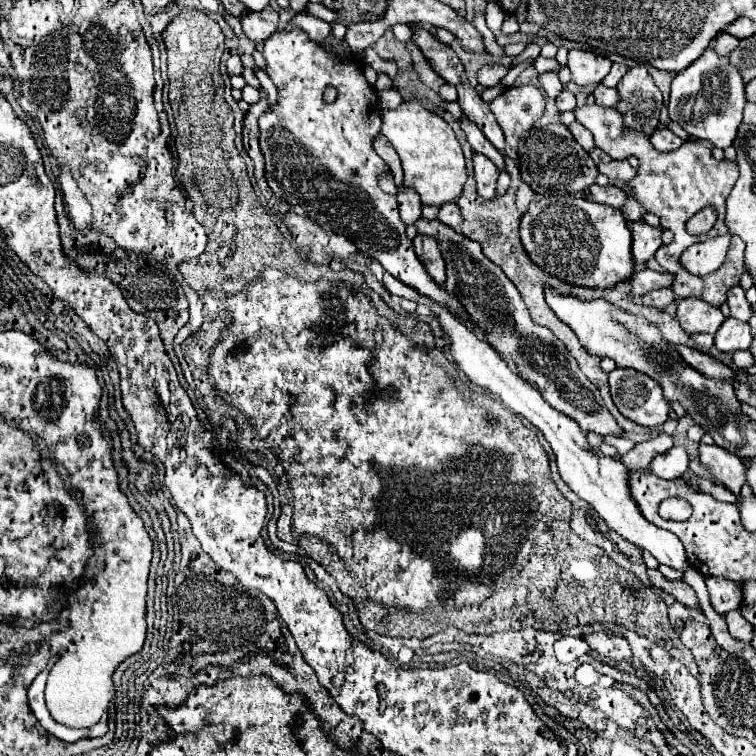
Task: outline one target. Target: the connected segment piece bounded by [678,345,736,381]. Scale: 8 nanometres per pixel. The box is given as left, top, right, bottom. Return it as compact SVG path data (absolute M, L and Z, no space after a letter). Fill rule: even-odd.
M680 345L678 351L680 351L680 355L684 357L684 361L686 361L690 367L694 367L696 371L704 373L704 377L722 379L722 381L734 381L734 379L736 379L736 373L734 373L728 365L720 363L718 359L710 357L708 353L690 349L690 347L686 347L686 345Z

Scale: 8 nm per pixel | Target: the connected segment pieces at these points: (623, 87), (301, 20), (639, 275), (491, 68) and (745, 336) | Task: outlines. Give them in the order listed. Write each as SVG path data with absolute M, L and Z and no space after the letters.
M646 67L630 69L616 89L620 93L616 111L624 117L624 131L636 131L650 137L650 133L658 129L664 101L662 91L656 87Z
M298 13L290 19L290 23L286 25L284 31L294 31L294 29L302 29L312 41L318 41L322 43L328 35L330 35L330 23L318 19L318 17L312 17L312 15L306 15L306 13Z
M642 269L642 271L636 271L628 283L632 287L632 295L640 297L652 289L658 289L658 287L670 287L674 281L674 276L670 273L656 273L656 271L650 271L650 269Z
M494 63L494 65L484 65L480 71L478 71L478 83L484 85L484 87L494 87L504 75L506 75L506 67L500 65L500 63Z
M728 317L714 335L714 347L724 353L748 349L750 341L752 341L752 333L748 323L742 323L734 317Z

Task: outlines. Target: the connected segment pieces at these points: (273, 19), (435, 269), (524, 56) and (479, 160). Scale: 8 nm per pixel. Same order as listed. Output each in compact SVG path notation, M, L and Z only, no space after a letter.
M266 7L266 9L258 11L258 13L246 11L244 17L240 17L240 23L242 23L242 29L244 29L248 39L264 41L276 31L278 13L272 7Z
M416 235L416 239L414 239L414 251L416 251L416 257L420 259L420 263L424 265L424 269L428 271L428 275L440 287L444 287L446 271L444 271L444 259L442 259L442 255L438 251L438 241L434 237Z
M531 43L521 54L512 59L511 66L519 64L522 61L525 61L530 58L537 58L540 55L540 52L541 47L538 46L536 43Z
M474 153L474 177L476 177L478 193L484 199L492 199L496 195L498 169L496 169L496 165L488 157L484 157L480 153Z

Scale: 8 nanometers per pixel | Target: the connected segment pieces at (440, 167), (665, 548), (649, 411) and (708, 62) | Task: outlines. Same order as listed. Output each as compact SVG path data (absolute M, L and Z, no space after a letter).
M408 101L394 111L382 111L382 135L388 137L388 141L400 155L404 181L410 189L416 189L422 199L422 205L438 207L444 203L458 201L466 181L464 155L452 127L442 117L424 109L418 101Z
M384 273L382 283L384 283L384 287L388 289L390 295L414 301L418 305L426 305L432 311L432 315L438 319L438 323L442 327L444 337L450 339L450 353L452 353L454 361L458 363L458 367L468 375L468 379L474 385L482 387L492 397L500 399L500 403L504 407L512 409L516 415L526 417L534 427L538 427L542 431L544 439L550 443L552 451L556 453L558 471L560 471L560 477L564 479L564 483L580 499L584 499L588 505L592 505L596 509L596 513L606 521L606 525L610 529L614 529L620 537L624 537L626 541L634 543L636 547L650 551L658 559L658 563L664 563L664 565L680 571L682 575L686 573L686 567L688 567L686 561L688 559L686 559L686 551L684 551L682 541L674 533L658 529L656 525L646 521L646 517L640 513L640 507L636 505L636 501L632 501L632 493L628 489L630 471L620 461L616 461L612 457L604 457L600 453L600 449L592 449L586 443L584 433L582 433L582 429L578 427L576 421L572 421L568 415L552 409L532 385L528 385L514 371L510 371L506 361L474 329L470 329L452 311L444 309L444 305L440 305L440 303L436 303L436 301L432 301L428 297L422 297L422 293L416 293L412 287L404 285L396 277L392 277L390 273Z
M614 369L610 373L610 393L618 411L648 429L660 427L668 419L670 405L662 397L660 385L634 369Z
M708 47L698 57L698 61L694 61L690 67L686 67L674 77L668 113L670 119L678 123L688 135L706 139L714 143L714 147L726 149L736 139L738 127L742 123L744 105L746 97L740 71L728 61L728 57L722 57L716 53L714 47Z

